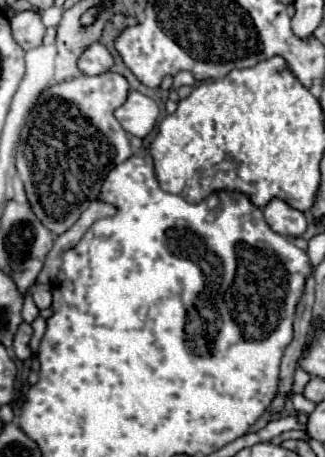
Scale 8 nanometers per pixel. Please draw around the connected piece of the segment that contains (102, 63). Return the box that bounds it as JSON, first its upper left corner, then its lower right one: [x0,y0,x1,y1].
[79,43,113,75]

